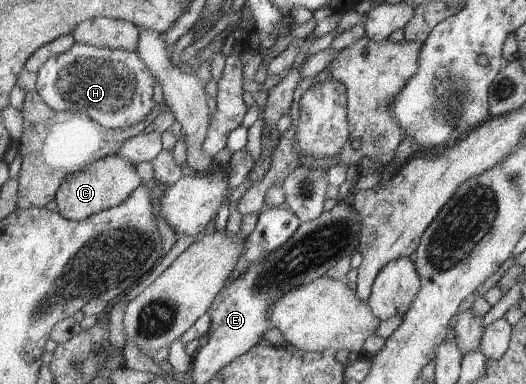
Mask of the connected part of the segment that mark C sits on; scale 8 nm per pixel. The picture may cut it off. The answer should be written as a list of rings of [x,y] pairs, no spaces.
[[[119,155],[108,156],[65,179],[55,199],[56,211],[66,219],[80,221],[122,205],[144,183],[142,176],[138,173],[137,164]]]

